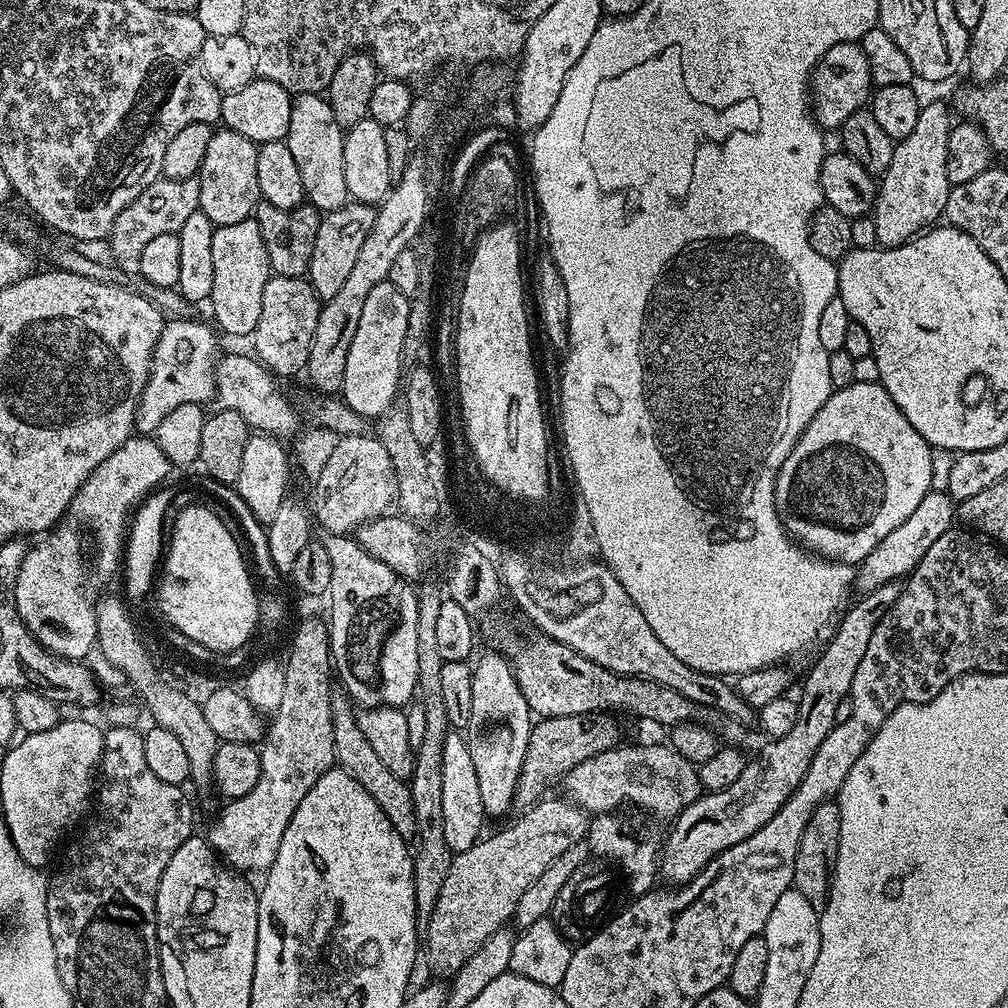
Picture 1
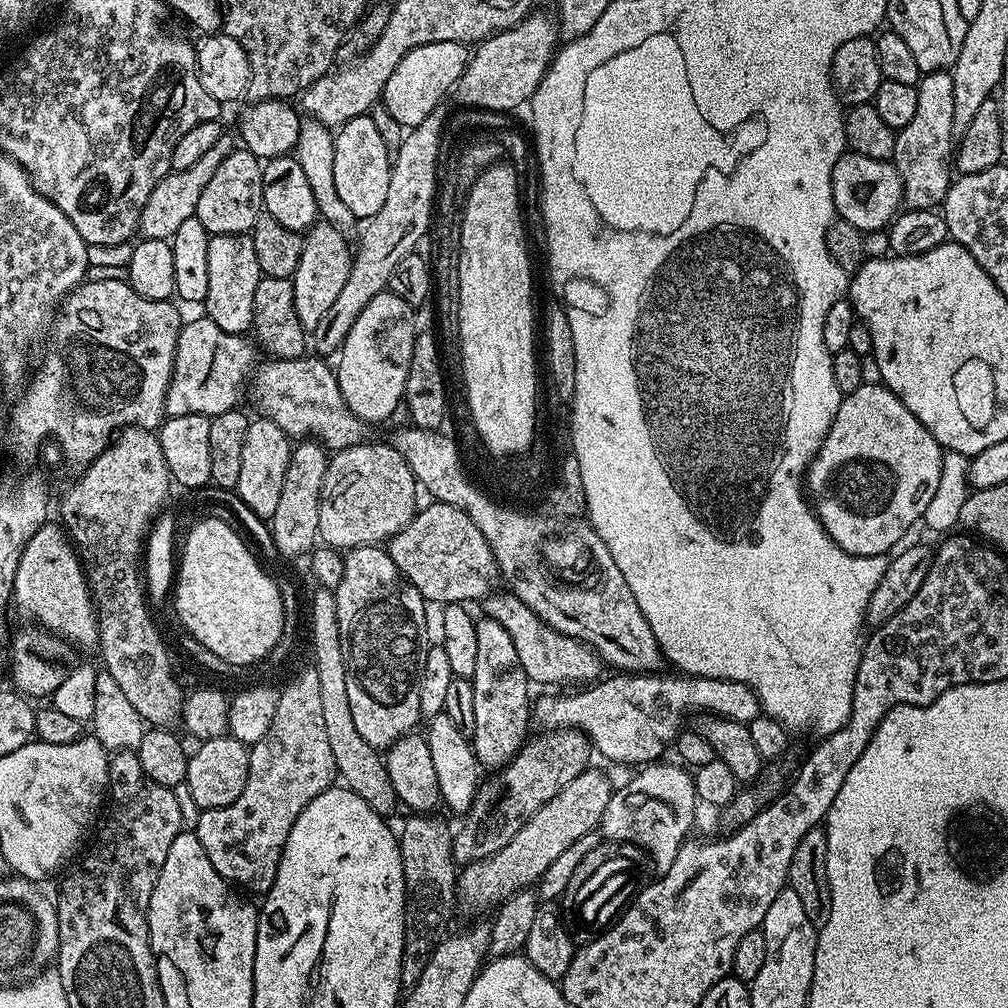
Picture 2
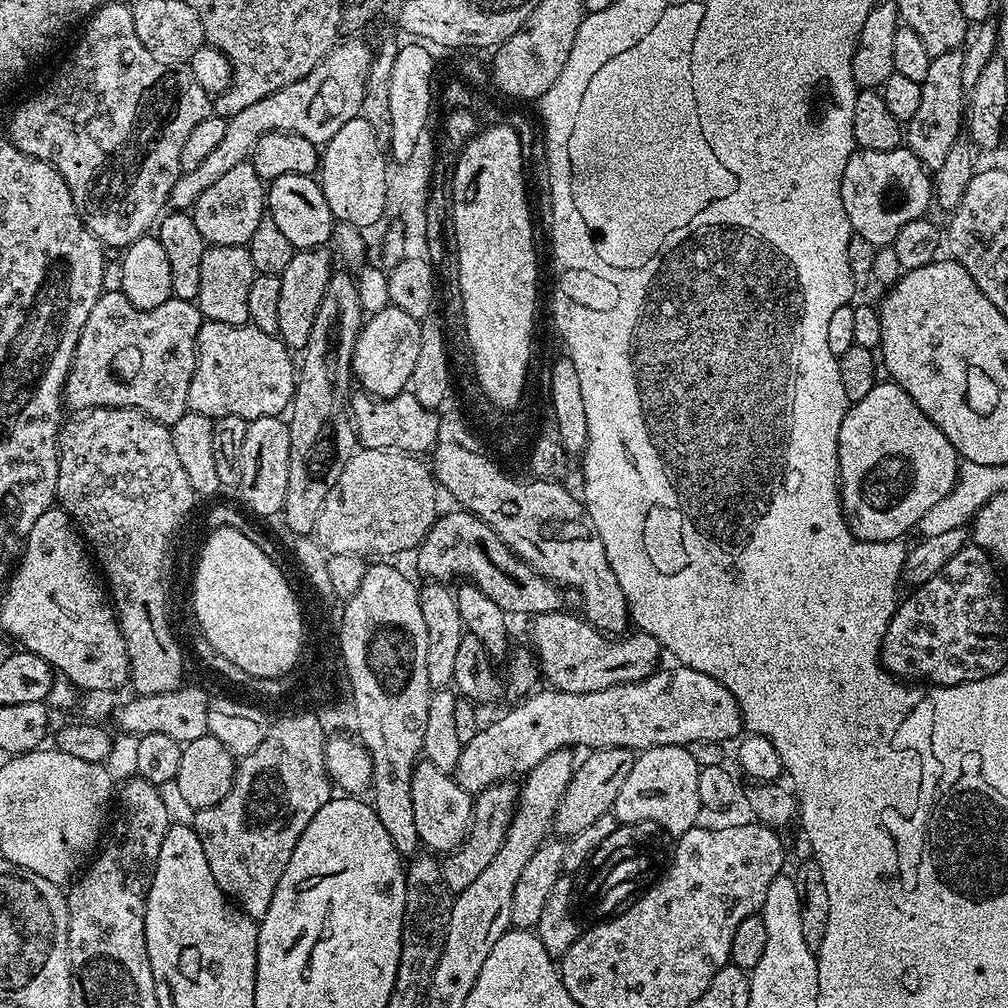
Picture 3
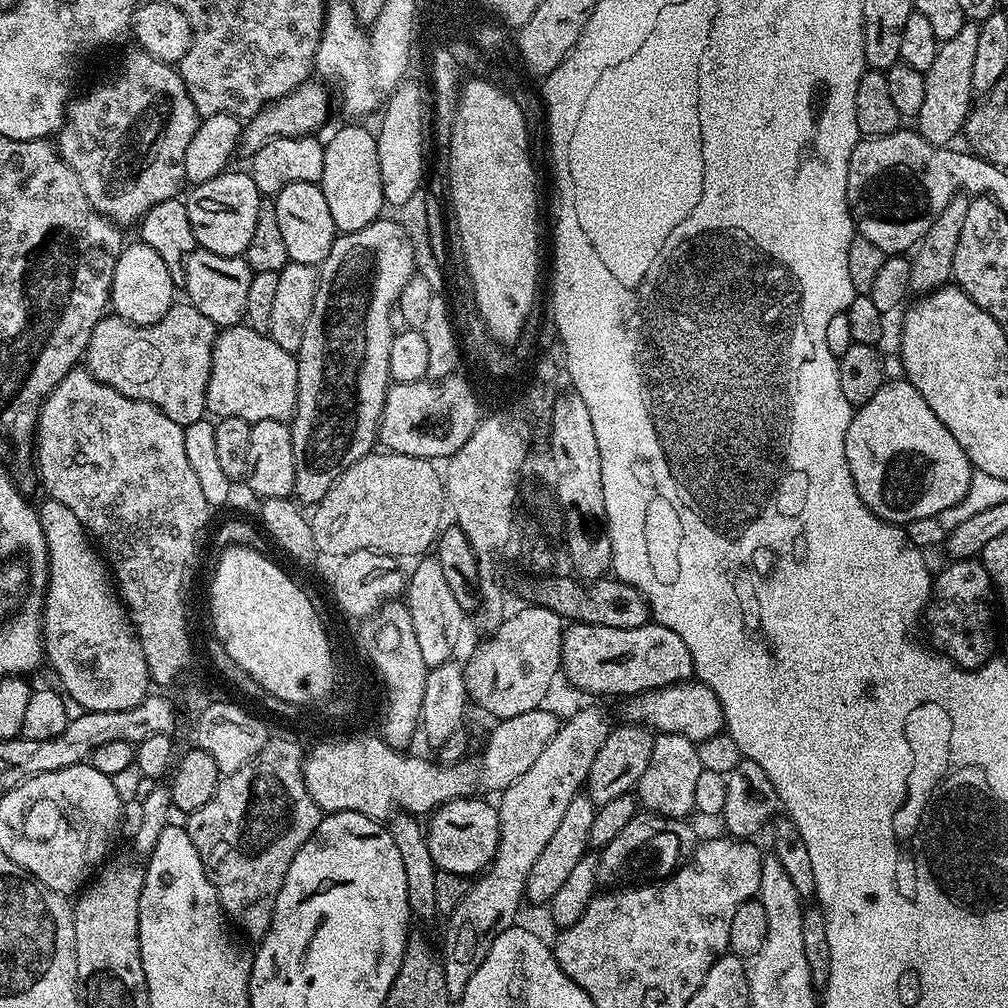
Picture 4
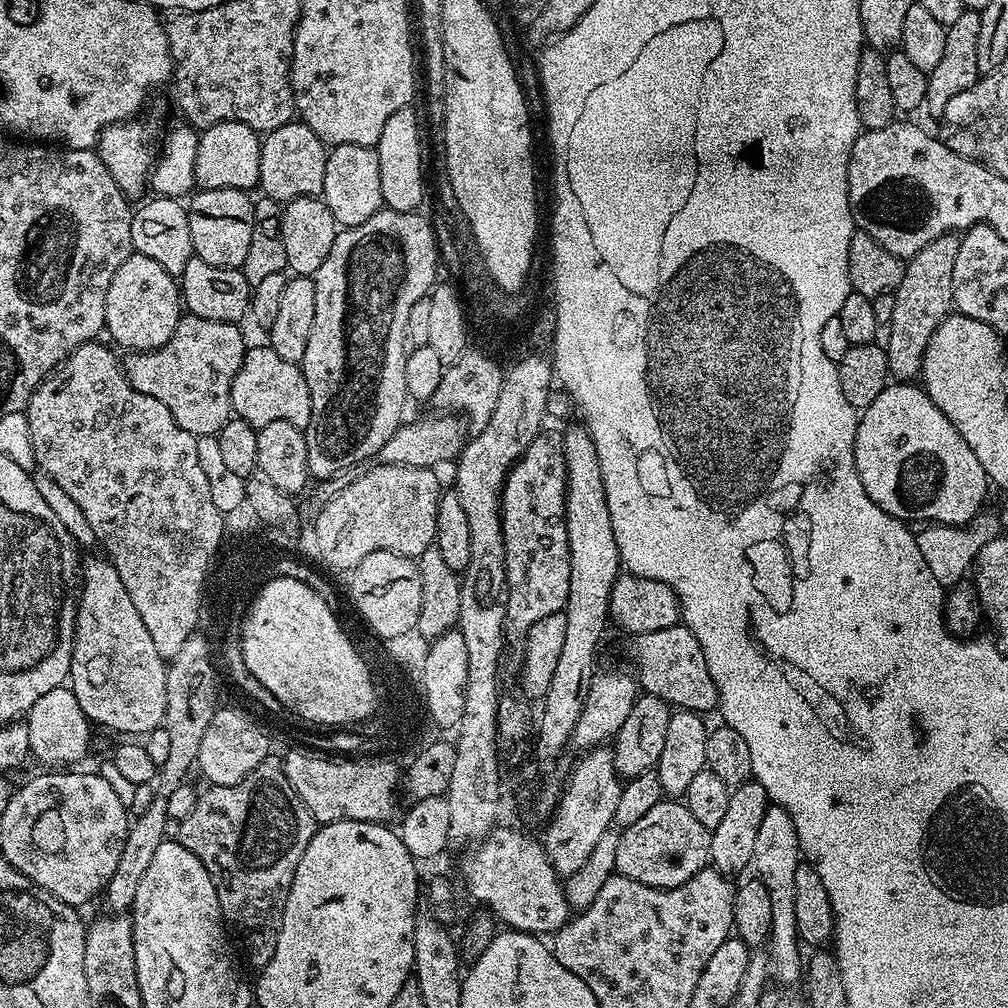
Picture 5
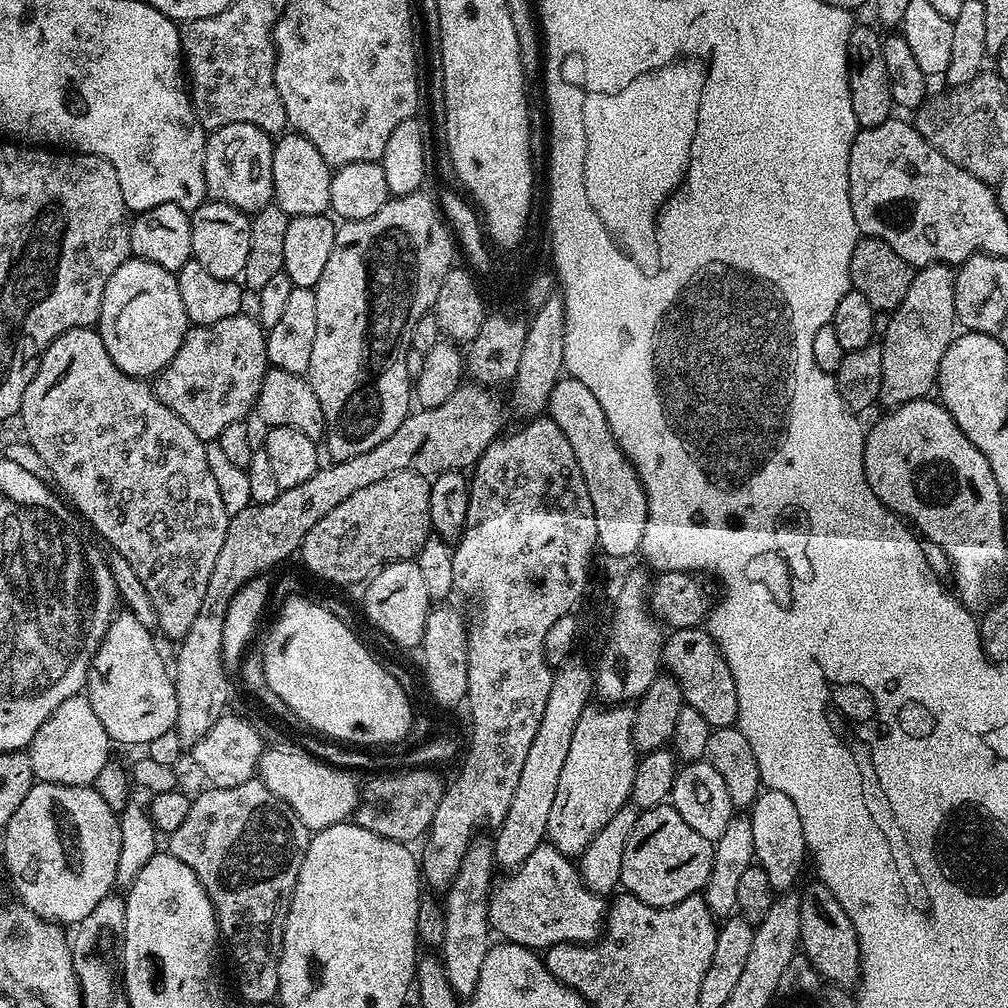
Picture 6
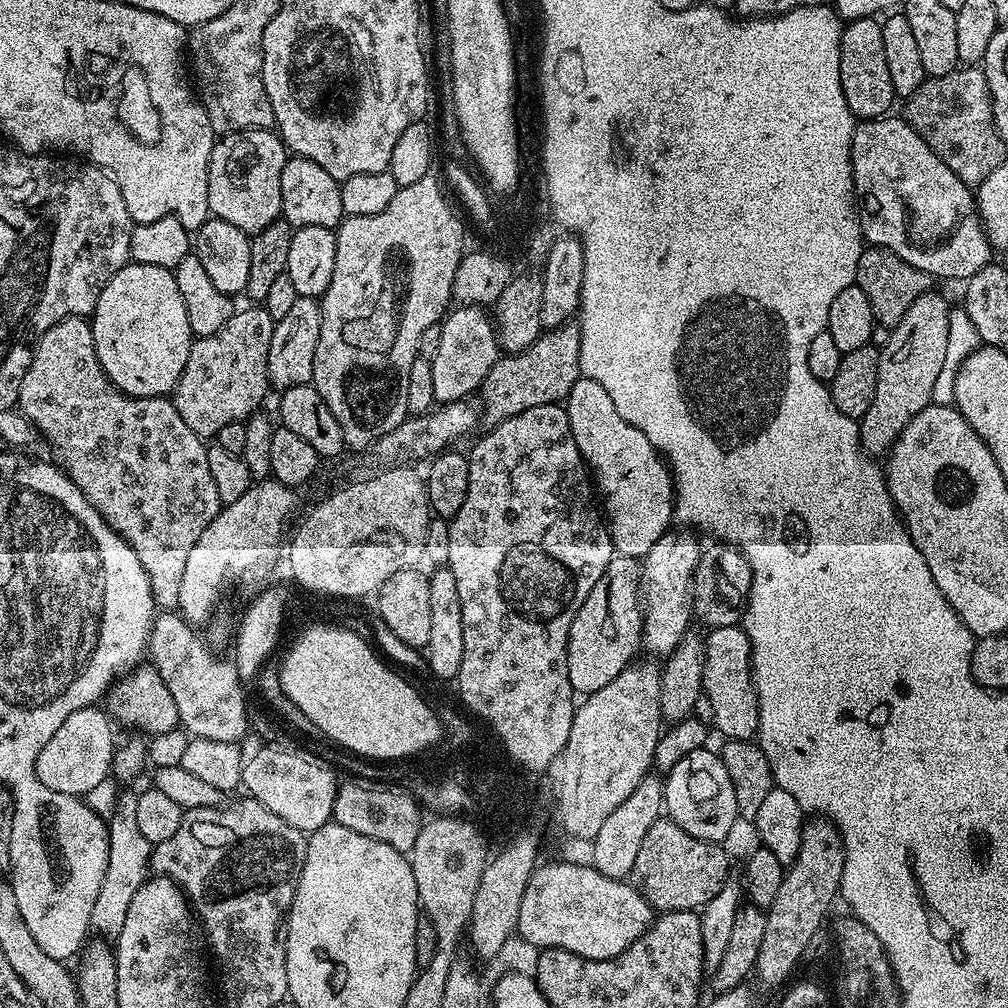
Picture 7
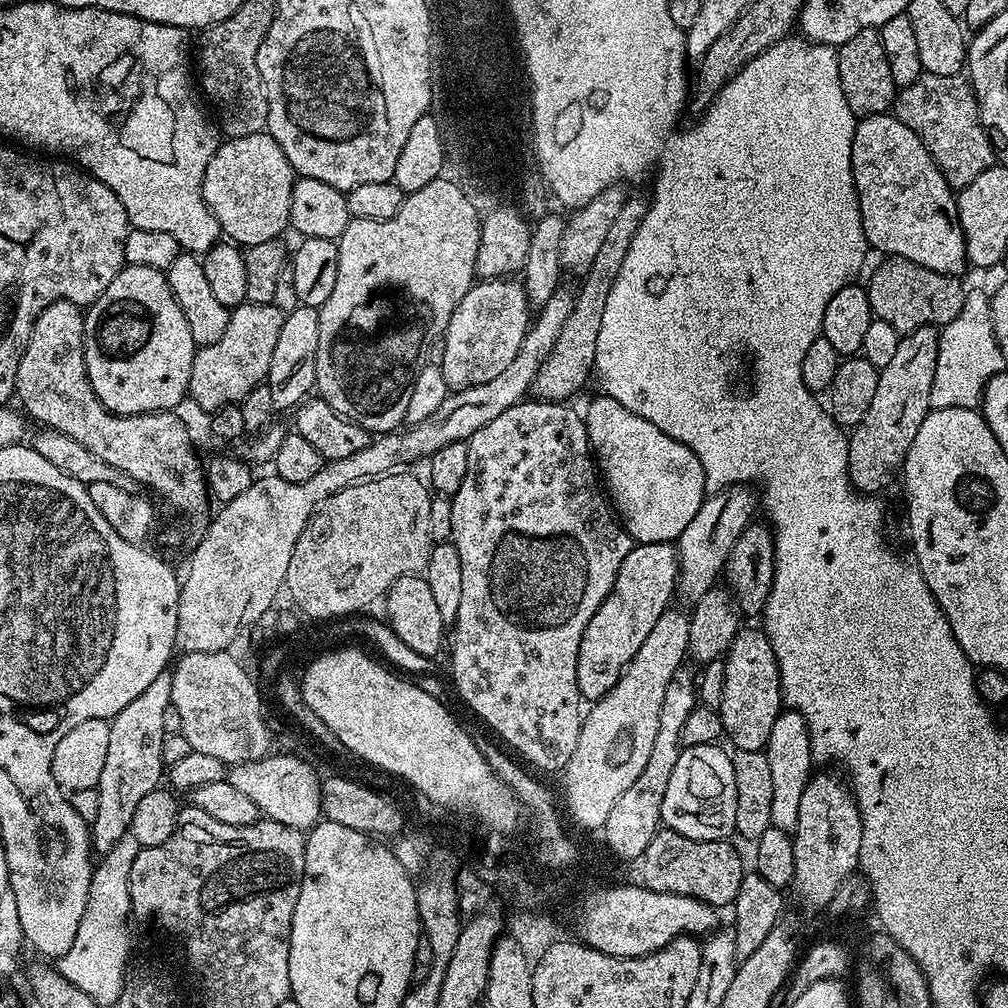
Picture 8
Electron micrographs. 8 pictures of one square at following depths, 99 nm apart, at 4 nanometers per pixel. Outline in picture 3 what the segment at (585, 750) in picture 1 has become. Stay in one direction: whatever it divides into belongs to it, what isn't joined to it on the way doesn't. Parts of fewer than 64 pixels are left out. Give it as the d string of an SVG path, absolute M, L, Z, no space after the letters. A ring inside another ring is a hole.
M502 780L492 787L475 793L472 801L472 826L468 829L468 839L454 852L449 852L440 860L440 873L446 886L453 894L466 890L482 875L482 870L490 866L490 861L498 850L502 850L506 830L516 812L518 788L512 780Z

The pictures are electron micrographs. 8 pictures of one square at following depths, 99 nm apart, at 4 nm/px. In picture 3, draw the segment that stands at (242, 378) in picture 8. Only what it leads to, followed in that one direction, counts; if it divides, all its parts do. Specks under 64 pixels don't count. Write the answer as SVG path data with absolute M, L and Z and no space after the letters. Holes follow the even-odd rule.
M119 290L105 291L90 310L86 326L74 350L62 400L72 410L94 408L137 408L159 424L171 426L189 411L188 391L196 373L196 339L202 323L200 309L191 300L170 299L154 310L135 308Z

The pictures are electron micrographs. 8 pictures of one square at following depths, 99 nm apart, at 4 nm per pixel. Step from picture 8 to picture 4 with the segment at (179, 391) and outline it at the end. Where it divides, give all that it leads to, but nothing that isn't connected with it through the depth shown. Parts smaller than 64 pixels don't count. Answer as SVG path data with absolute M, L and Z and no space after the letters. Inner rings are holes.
M143 242L125 243L120 251L118 262L114 266L114 278L110 293L110 308L131 324L157 324L172 309L174 285L166 262L155 250L150 250Z

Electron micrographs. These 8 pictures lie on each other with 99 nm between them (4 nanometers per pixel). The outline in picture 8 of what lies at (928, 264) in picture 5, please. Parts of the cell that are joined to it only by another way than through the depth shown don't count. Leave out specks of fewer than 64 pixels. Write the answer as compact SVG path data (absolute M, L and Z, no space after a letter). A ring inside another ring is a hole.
M927 324L901 335L894 359L880 369L878 390L870 401L866 418L851 429L848 436L848 477L861 494L880 494L892 479L901 475L906 454L918 434L918 426L932 408L930 386L934 386L934 366L938 366L940 333Z

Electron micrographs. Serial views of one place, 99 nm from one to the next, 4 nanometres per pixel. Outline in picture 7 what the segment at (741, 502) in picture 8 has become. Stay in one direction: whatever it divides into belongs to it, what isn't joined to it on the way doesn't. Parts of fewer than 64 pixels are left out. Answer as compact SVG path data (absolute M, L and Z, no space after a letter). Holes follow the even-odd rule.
M669 530L642 557L640 598L644 614L643 651L667 658L693 623L692 575L702 555L702 544L688 530ZM680 531L680 532L676 532ZM692 536L693 537L692 537Z

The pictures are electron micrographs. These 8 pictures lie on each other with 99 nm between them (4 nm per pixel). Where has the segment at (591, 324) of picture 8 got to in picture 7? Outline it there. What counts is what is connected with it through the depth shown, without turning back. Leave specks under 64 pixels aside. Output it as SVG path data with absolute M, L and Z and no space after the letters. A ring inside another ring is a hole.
M569 322L558 328L541 331L540 337L525 352L501 355L496 365L486 374L478 389L483 423L493 426L514 414L522 414L522 410L530 410L530 406L567 401L574 382L580 379L579 323Z

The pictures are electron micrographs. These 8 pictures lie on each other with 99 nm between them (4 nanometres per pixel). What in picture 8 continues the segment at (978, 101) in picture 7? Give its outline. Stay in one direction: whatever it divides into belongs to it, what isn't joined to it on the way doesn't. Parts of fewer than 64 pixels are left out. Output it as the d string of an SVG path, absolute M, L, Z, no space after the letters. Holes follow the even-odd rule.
M924 72L910 86L897 91L894 115L897 120L910 126L914 134L918 134L953 190L964 188L974 182L982 170L993 167L992 139L982 126L980 103L967 75L947 76Z

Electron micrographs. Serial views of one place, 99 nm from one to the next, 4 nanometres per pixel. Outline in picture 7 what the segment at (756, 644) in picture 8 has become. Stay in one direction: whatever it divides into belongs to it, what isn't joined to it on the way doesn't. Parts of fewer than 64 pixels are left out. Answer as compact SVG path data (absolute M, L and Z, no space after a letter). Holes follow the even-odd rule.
M743 627L714 628L706 636L703 695L710 700L711 723L730 740L752 740L758 730L758 698L752 681L752 647Z

